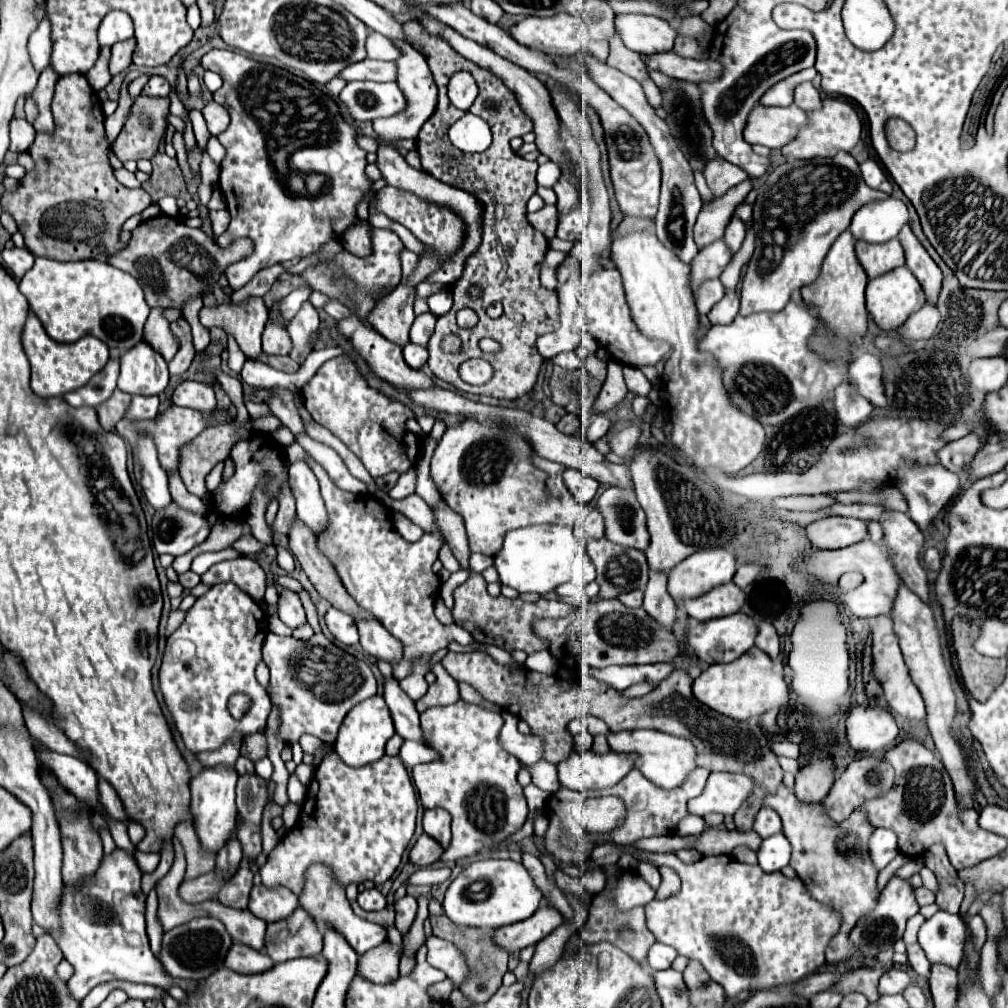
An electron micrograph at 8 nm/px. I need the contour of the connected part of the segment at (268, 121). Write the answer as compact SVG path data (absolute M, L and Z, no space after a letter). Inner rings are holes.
M229 49L209 51L201 59L201 67L207 71L217 71L221 75L223 87L219 91L225 91L223 101L231 115L231 123L227 131L219 135L219 143L227 149L227 155L221 163L219 187L225 195L227 209L231 213L231 223L229 223L229 229L221 237L217 237L217 245L227 249L241 237L251 239L255 245L249 257L235 261L225 269L229 287L237 291L245 287L261 269L271 267L279 261L289 261L293 257L311 255L329 239L337 239L337 235L343 235L347 227L357 223L355 207L371 187L371 181L365 177L367 153L355 145L357 133L349 123L343 121L337 103L331 97L327 97L323 91L319 91L315 85L311 85L307 79L295 77L293 73L273 65L253 61ZM275 153L285 157L291 171L299 171L303 175L311 175L311 173L323 175L325 181L319 187L317 195L309 195L309 197L295 195L287 187L285 175L281 175L281 171L277 169Z

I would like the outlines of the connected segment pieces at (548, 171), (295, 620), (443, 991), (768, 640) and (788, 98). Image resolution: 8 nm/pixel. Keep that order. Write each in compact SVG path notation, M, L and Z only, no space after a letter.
M547 161L545 165L539 165L539 169L537 169L537 183L543 187L553 187L555 181L559 179L559 175L561 175L559 165L553 161Z
M283 591L279 595L279 619L291 629L297 629L307 623L305 609L295 591Z
M445 979L445 981L441 981L441 983L435 983L435 985L431 987L431 995L433 995L435 999L441 999L441 1001L447 1001L453 989L455 989L453 981L451 981L451 979Z
M761 621L759 625L757 625L757 639L755 639L755 647L759 647L761 651L765 651L771 659L775 659L777 655L779 655L779 651L781 651L781 647L779 647L779 635L777 635L777 631L775 631L775 627L771 625L771 623L767 623L767 621Z
M811 67L811 69L805 69L805 71L799 71L795 75L791 75L789 79L773 85L763 97L761 97L761 105L791 105L793 103L793 91L799 83L805 83L805 81L813 81L813 77L817 75L817 71Z

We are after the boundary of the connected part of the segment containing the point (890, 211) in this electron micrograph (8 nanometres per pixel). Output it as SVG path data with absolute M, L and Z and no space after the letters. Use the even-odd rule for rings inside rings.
M895 197L871 201L861 207L849 225L849 231L855 239L867 243L885 243L901 231L901 227L909 221L907 207L903 201Z

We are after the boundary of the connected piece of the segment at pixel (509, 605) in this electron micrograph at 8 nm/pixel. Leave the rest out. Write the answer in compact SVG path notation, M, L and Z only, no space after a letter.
M471 573L469 579L459 585L453 591L453 599L455 599L455 607L453 607L453 619L455 625L465 627L475 641L479 643L487 643L487 645L497 645L505 651L525 651L527 655L537 653L547 649L545 641L533 635L533 621L541 619L541 617L565 617L571 611L571 605L561 603L561 601L549 601L549 599L539 599L535 603L525 603L519 597L517 599L505 599L505 597L491 597L487 593L487 583L479 573Z

